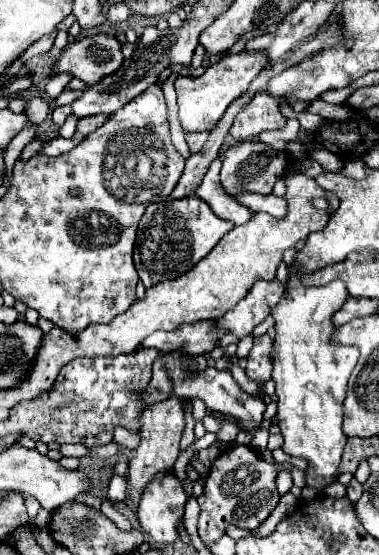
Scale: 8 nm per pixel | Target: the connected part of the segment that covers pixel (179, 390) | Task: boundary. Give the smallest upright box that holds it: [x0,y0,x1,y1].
[161,352,267,430]

